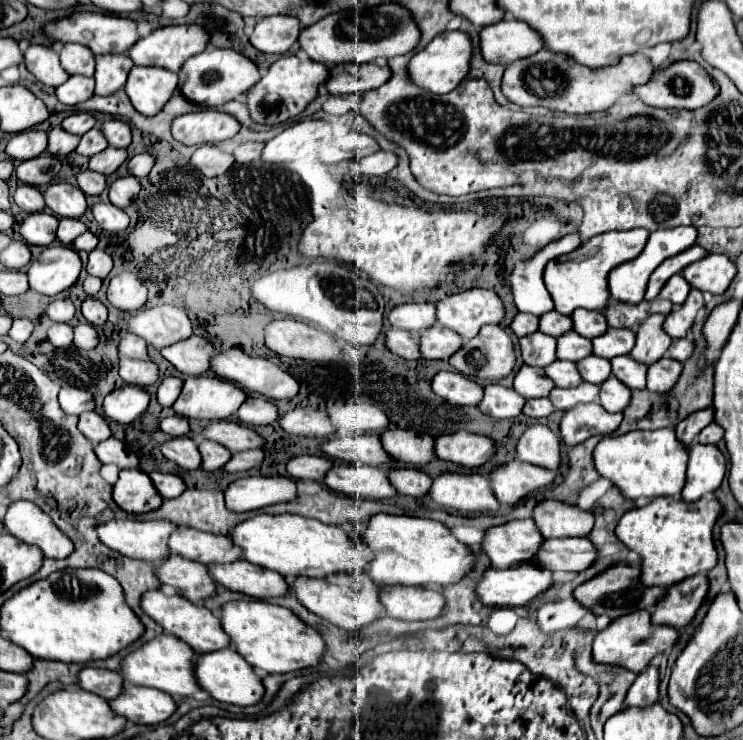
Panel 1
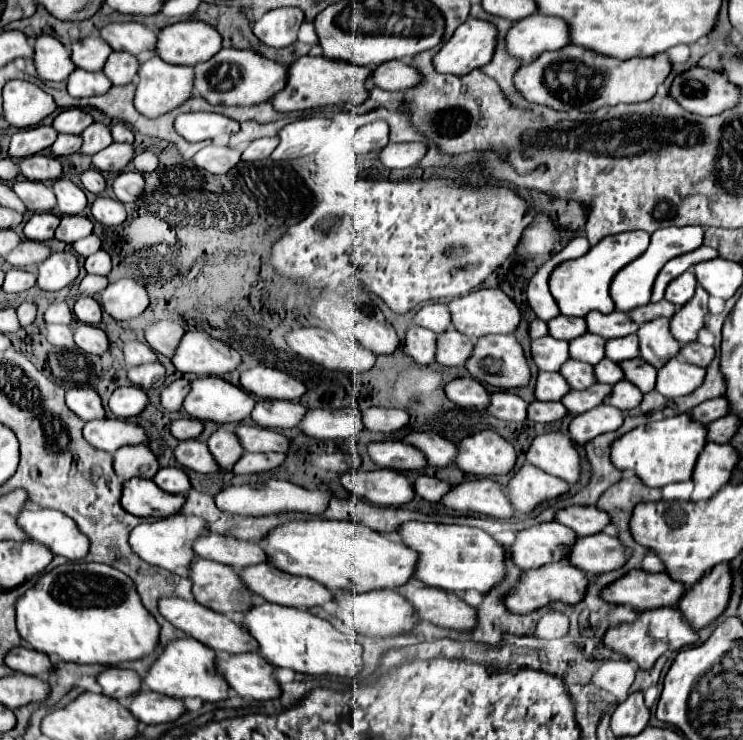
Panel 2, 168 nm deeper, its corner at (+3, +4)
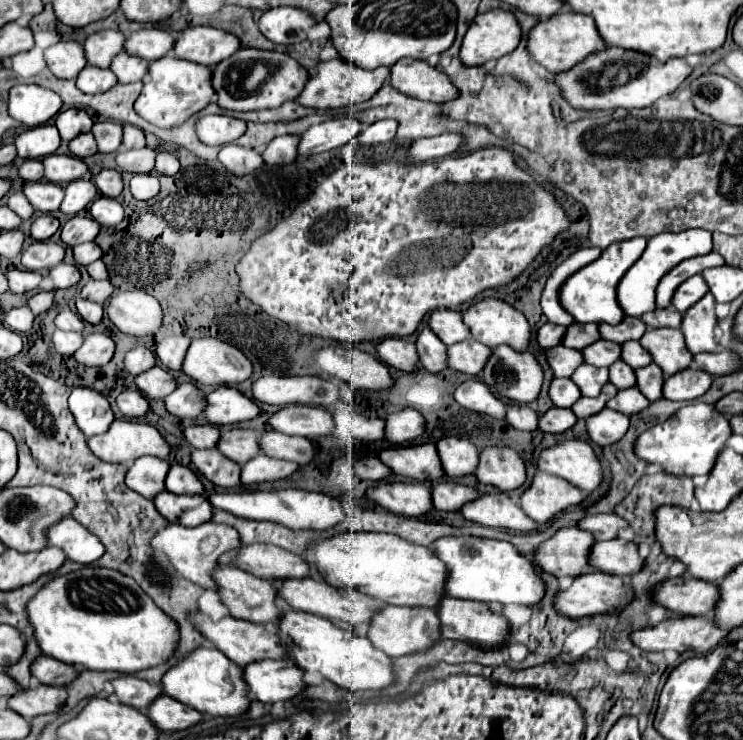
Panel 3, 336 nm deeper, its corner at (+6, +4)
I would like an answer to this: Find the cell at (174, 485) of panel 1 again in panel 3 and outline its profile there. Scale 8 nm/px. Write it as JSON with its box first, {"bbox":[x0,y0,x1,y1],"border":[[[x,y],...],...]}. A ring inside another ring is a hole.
{"bbox":[165,465,205,495],"border":[[[173,465],[169,469],[165,487],[175,495],[205,495],[205,487],[199,481],[199,477],[189,467],[183,465]]]}

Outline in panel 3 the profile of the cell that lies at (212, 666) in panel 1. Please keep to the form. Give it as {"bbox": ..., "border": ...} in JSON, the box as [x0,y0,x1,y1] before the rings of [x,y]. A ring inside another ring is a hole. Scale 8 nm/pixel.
{"bbox":[243,659,307,705],"border":[[[267,659],[251,663],[243,671],[251,697],[261,703],[271,705],[277,701],[289,701],[307,687],[303,681],[303,669],[291,659]]]}

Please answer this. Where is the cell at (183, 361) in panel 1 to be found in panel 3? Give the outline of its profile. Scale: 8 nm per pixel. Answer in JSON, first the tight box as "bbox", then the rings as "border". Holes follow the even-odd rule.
{"bbox":[183,337,253,387],"border":[[[203,337],[191,341],[183,373],[207,387],[237,385],[251,377],[253,365],[237,347],[219,339]]]}

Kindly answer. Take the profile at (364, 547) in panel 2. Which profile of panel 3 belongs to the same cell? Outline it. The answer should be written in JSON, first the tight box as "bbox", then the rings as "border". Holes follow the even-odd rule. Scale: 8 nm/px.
{"bbox":[305,533,449,609],"border":[[[345,533],[331,539],[319,541],[309,547],[305,559],[309,565],[317,567],[321,577],[339,587],[349,585],[377,597],[385,605],[405,605],[405,607],[427,607],[437,609],[439,601],[447,595],[445,581],[449,571],[445,563],[433,553],[433,549],[409,543],[397,535],[385,533]]]}

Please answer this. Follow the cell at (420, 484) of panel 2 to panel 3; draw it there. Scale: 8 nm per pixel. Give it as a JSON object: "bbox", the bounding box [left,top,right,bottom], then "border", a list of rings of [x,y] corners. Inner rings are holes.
{"bbox":[433,483,479,511],"border":[[[439,483],[433,487],[433,505],[441,511],[459,511],[465,503],[475,501],[479,491],[475,487],[467,487],[461,483]]]}

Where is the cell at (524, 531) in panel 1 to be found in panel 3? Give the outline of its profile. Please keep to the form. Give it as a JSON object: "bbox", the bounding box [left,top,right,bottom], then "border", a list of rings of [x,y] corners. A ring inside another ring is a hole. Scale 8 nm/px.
{"bbox":[535,527,595,577],"border":[[[565,527],[545,541],[535,553],[535,563],[555,577],[579,577],[589,571],[589,555],[595,537],[579,527]]]}

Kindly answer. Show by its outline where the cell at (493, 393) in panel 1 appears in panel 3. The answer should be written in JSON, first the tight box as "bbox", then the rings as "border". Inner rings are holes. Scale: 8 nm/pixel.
{"bbox":[507,405,539,431],"border":[[[507,405],[507,423],[519,431],[537,431],[539,415],[529,405]]]}

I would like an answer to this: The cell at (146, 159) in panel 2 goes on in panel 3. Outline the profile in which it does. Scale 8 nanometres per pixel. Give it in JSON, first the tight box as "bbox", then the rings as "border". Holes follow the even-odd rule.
{"bbox":[155,153,181,175],"border":[[[159,153],[155,171],[161,175],[177,175],[181,171],[181,161],[173,153]]]}

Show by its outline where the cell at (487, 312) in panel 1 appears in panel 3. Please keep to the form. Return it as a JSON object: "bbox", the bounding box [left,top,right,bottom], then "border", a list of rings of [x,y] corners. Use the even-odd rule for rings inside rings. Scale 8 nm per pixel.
{"bbox":[463,299,531,351],"border":[[[483,299],[463,311],[463,321],[469,325],[473,339],[495,349],[509,345],[515,351],[527,351],[531,327],[525,315],[505,301]]]}

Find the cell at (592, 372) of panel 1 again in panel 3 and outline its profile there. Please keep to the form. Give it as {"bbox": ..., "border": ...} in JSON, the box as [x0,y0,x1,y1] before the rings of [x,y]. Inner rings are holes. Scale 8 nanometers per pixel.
{"bbox":[609,361,637,389],"border":[[[615,361],[609,367],[609,381],[617,389],[629,389],[629,387],[635,387],[637,377],[635,377],[635,371],[625,361]]]}

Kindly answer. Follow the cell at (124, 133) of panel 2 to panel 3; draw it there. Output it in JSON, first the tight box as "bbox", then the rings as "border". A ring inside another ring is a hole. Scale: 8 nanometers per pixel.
{"bbox":[121,125,145,149],"border":[[[123,125],[123,143],[121,149],[141,149],[145,147],[145,135],[139,127],[133,125]]]}

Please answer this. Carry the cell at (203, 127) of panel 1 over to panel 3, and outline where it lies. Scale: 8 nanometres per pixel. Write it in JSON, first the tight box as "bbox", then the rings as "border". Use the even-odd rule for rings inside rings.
{"bbox":[197,115,247,145],"border":[[[205,115],[197,121],[197,135],[205,145],[227,145],[245,133],[247,125],[229,115]]]}

